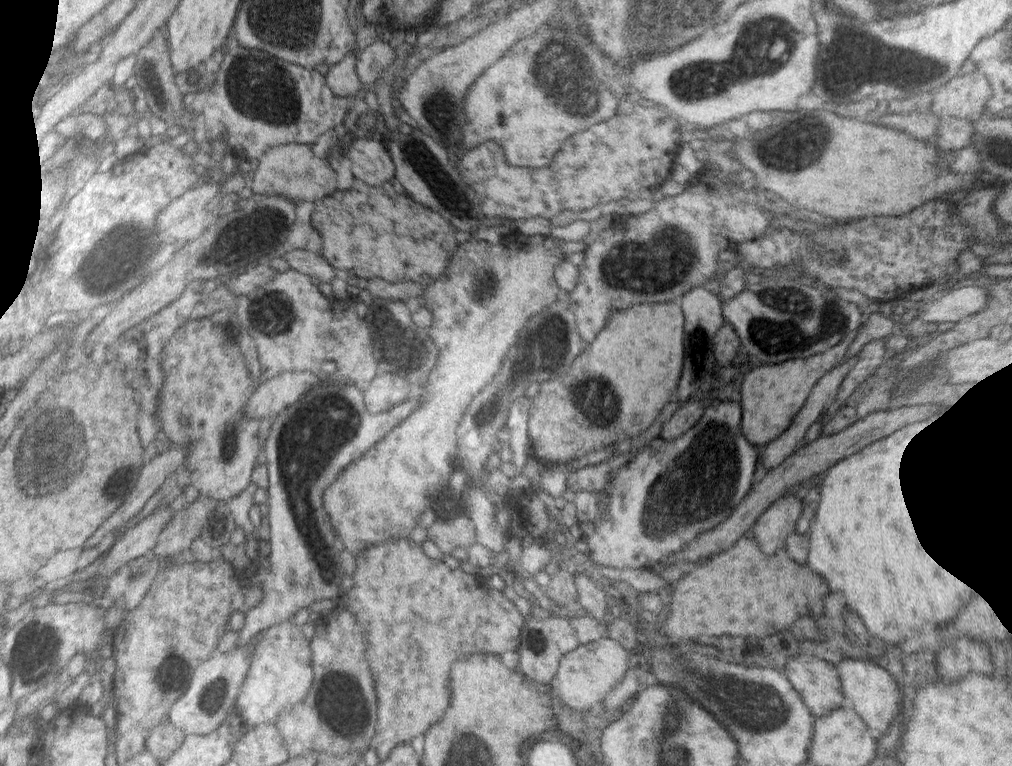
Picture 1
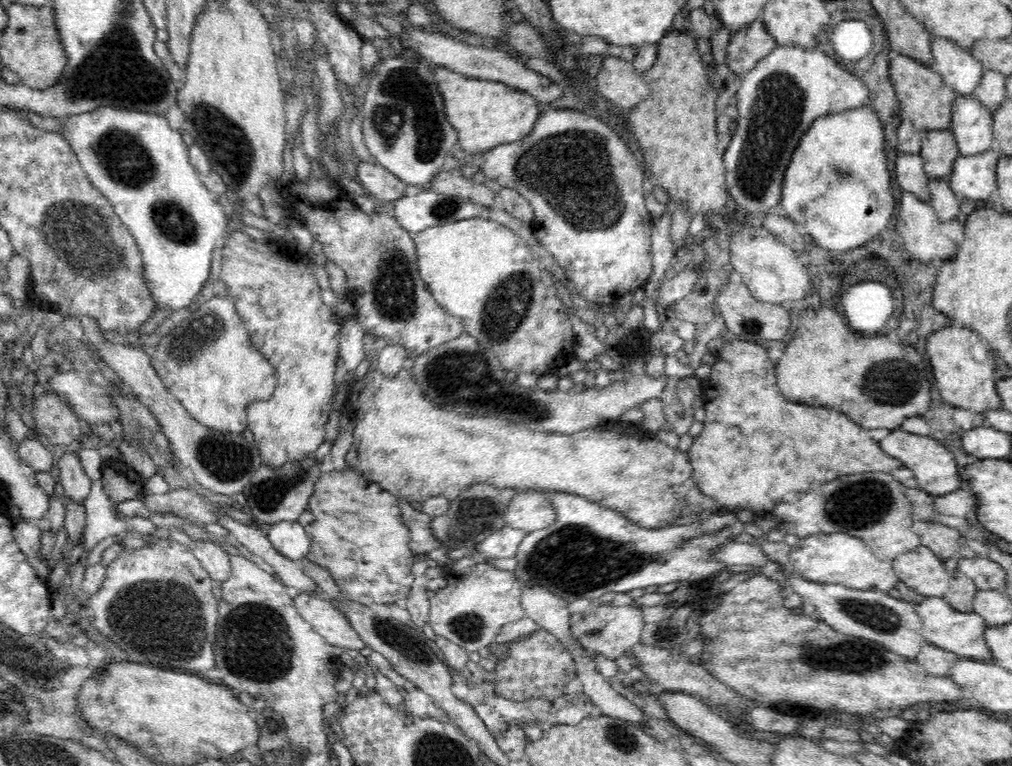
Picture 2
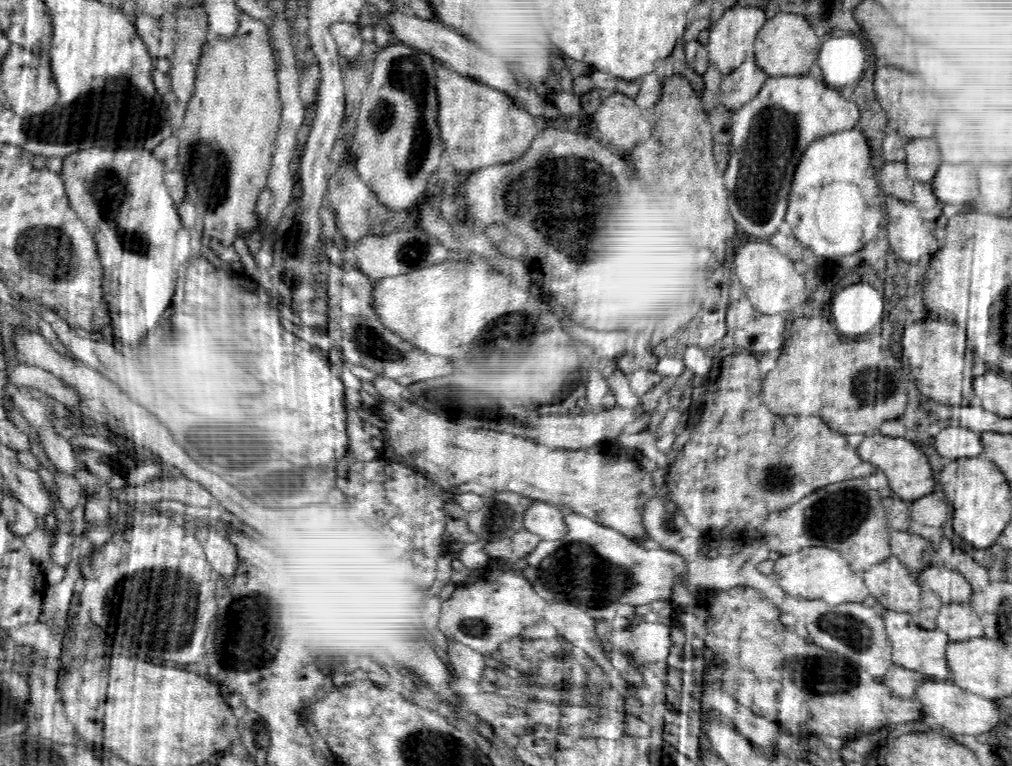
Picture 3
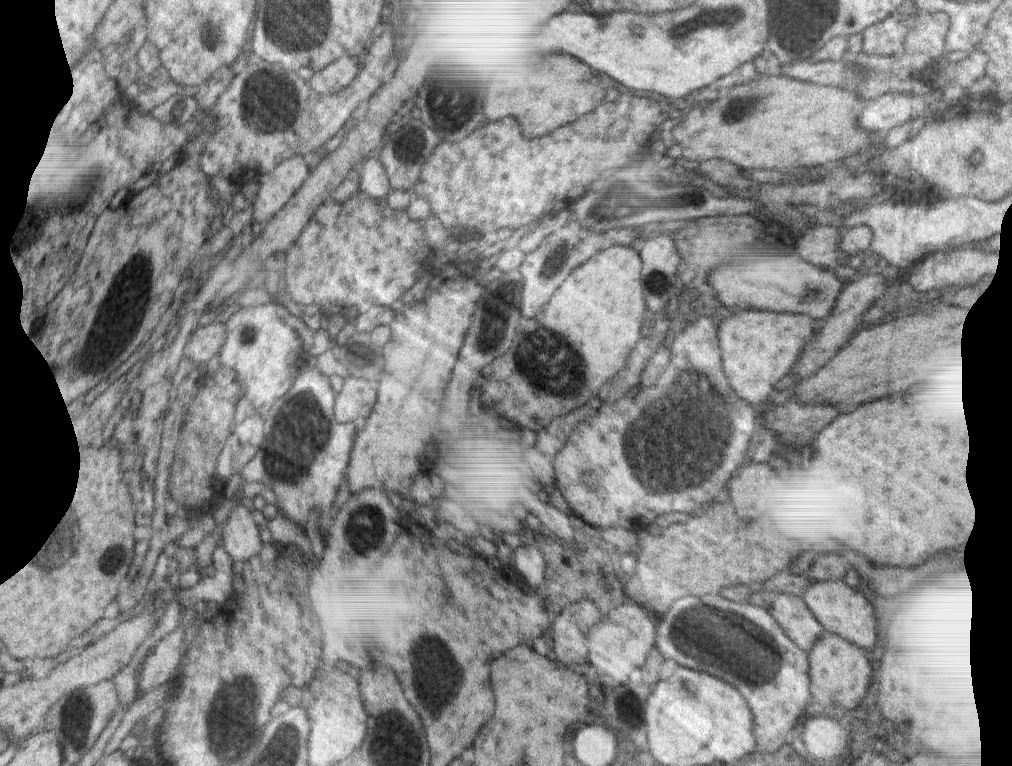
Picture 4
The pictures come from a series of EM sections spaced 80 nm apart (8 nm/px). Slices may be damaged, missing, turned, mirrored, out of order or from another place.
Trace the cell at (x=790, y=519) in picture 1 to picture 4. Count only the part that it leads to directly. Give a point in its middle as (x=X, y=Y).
(x=754, y=490)

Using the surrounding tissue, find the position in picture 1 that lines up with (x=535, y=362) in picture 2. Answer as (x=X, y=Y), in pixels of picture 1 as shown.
(x=532, y=421)

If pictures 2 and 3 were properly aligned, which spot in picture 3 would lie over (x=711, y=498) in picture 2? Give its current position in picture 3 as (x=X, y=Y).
(x=694, y=517)

